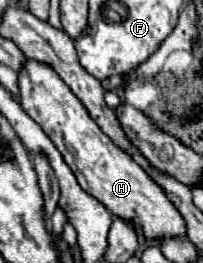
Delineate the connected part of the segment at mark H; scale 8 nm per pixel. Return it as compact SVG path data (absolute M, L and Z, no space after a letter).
M28 60L18 74L22 110L44 130L54 142L64 162L72 168L78 184L84 192L102 202L114 216L132 220L148 240L168 240L172 236L186 236L186 224L176 206L164 196L164 190L124 152L114 144L100 126L88 116L84 104L64 84L64 80L48 66L36 60Z

